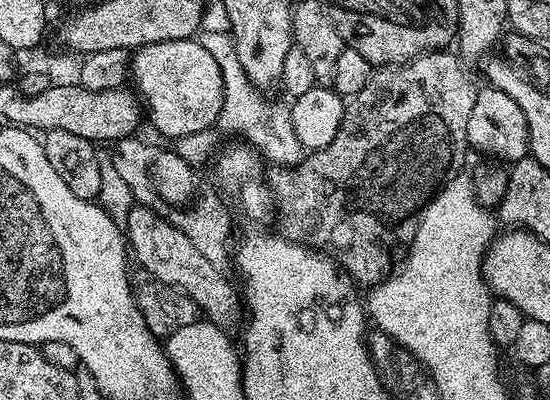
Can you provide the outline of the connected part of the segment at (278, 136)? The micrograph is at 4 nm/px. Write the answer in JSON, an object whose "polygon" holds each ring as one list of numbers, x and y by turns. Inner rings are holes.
{"polygon":[[221,33,214,44,214,61,226,73,236,74,236,79,229,78,224,85,224,110,222,112,222,127,228,131,237,131,241,140,247,141,260,152,269,164,276,164,279,168,295,167,306,152,298,141,298,133,294,133,291,114,287,110,279,111,270,100,264,99,265,92,256,88,250,77,242,71,242,61,238,61,238,53,232,44,231,34]]}

